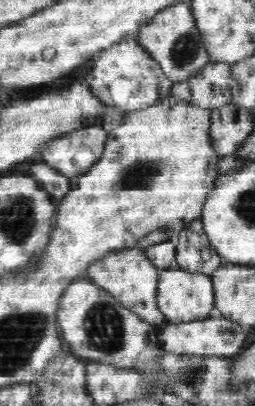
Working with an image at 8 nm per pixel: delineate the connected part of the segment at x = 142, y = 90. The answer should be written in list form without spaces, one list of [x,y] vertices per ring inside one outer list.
[[[134,38],[122,39],[118,44],[97,53],[91,68],[86,80],[92,85],[95,95],[106,104],[120,107],[125,112],[150,106],[168,97],[174,83],[164,74],[160,63]]]

